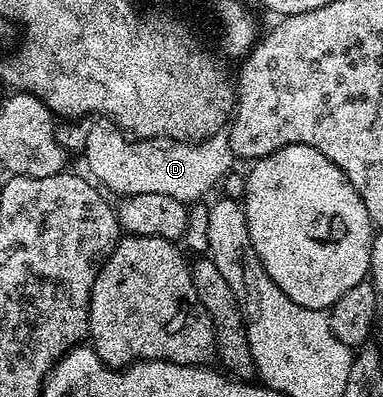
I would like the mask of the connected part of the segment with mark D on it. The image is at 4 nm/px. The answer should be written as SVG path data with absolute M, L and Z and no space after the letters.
M104 118L93 120L87 134L83 159L93 171L92 179L106 189L109 187L111 191L117 192L118 197L171 194L171 198L186 202L197 202L205 198L212 188L216 189L220 185L235 163L228 135L218 134L196 142L186 142L180 138L138 140L119 134L117 125Z

